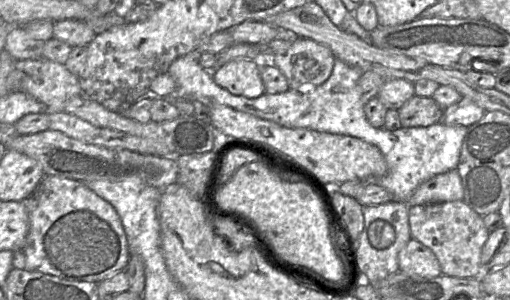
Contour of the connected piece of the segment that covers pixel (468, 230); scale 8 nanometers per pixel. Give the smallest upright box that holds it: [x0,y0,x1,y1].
[408,201,490,277]

